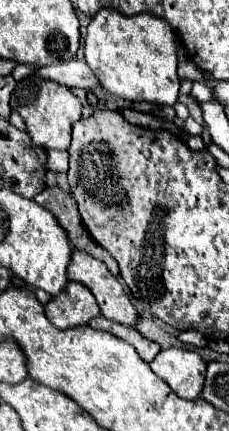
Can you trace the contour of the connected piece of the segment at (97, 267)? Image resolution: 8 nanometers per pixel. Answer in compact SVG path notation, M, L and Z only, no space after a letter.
M74 251L72 261L68 267L68 279L84 283L92 295L96 297L102 315L110 321L122 323L122 325L136 325L140 315L136 307L130 303L124 287L112 273L106 269L106 265L98 259L94 259L88 253Z

